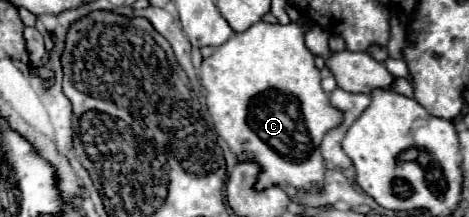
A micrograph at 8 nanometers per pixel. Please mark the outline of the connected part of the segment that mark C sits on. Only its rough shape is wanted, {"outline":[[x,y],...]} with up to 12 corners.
{"outline":[[257,21],[201,63],[257,189],[323,187],[341,123],[305,27]]}

